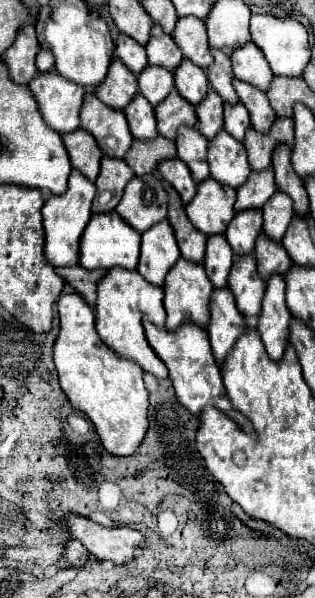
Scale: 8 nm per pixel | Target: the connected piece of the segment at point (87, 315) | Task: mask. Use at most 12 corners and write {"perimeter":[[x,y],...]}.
{"perimeter":[[58,299],[54,365],[102,447],[138,451],[144,371],[98,337],[94,311]]}

